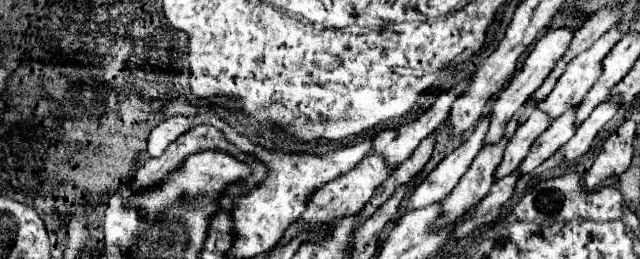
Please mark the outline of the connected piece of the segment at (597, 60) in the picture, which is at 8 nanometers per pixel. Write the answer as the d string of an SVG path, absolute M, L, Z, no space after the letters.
M612 27L588 51L574 57L568 63L564 75L558 79L558 85L554 87L554 91L542 101L540 109L544 109L556 119L572 105L578 105L582 97L590 91L594 81L598 81L598 77L602 75L604 57L612 51L612 47L622 37L624 37L624 31L620 31L618 27Z

